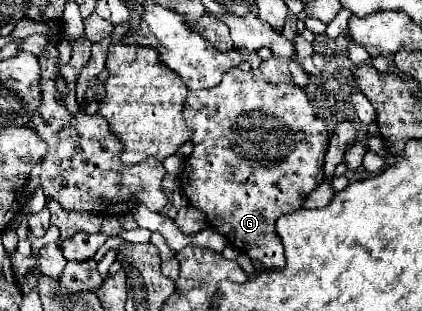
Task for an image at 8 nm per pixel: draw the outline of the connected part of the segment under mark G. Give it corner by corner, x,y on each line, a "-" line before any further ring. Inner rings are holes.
273,57
269,61
263,61
259,69
253,71
241,71
241,69
229,69
225,73
225,77
221,79
219,85
215,85
213,89
199,89
199,91
191,91
189,97
185,99
185,109
183,109
183,117
187,121
187,125
193,129
191,135
191,143
193,143
193,153
187,157
185,167
179,175
181,179
181,187
189,199
189,203
197,209
201,209
207,215
207,221
211,227
215,227
221,235
225,235
229,239
229,243
233,247
237,247
241,253
249,255
253,261
259,261
265,269
281,269
285,265
285,255
283,255
283,243
275,231
275,223
281,215
287,213
295,213
299,209
303,209
305,199
311,195
311,191
323,181
323,159
325,159
325,151
327,151
327,143
329,143
329,131
327,131
327,123
325,119
317,117
305,91
301,87
295,85
293,75
287,67
287,59
281,57

